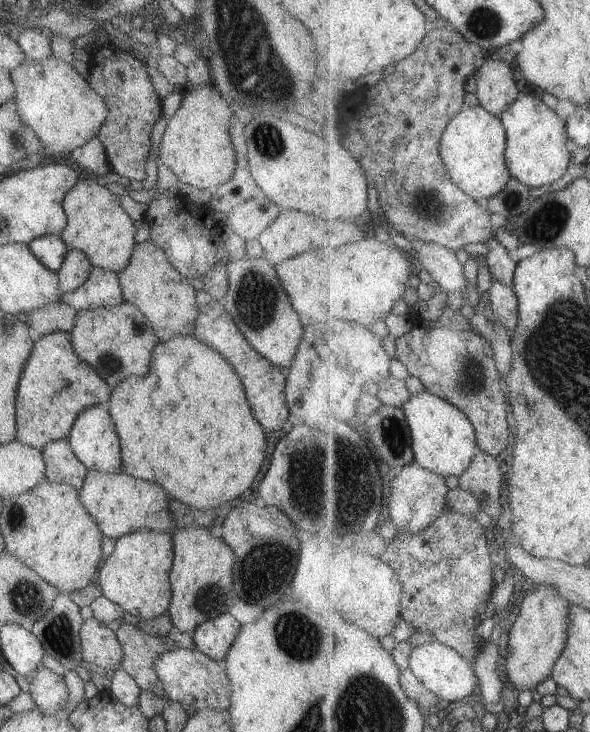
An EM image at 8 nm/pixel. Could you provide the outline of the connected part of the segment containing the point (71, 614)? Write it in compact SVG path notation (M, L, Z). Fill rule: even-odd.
M57 592L51 608L35 620L31 626L31 634L41 644L43 652L54 658L64 670L73 671L83 662L81 658L81 646L79 646L79 630L83 624L83 618L79 614L77 607L70 599L67 593Z

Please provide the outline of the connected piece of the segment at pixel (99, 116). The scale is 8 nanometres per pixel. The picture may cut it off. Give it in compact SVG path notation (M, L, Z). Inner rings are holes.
M53 55L45 60L30 60L25 57L19 66L15 66L9 72L9 78L13 82L15 92L13 102L16 106L17 116L33 132L33 135L37 136L37 140L40 142L40 151L46 154L69 155L71 150L80 148L91 136L97 135L105 116L107 116L105 102L89 88L89 84L77 74L75 68Z

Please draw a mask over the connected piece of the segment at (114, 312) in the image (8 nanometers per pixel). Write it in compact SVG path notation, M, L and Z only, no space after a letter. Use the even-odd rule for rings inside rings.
M127 302L117 307L77 311L69 338L73 352L85 364L89 364L112 389L129 376L137 378L145 376L145 372L149 371L151 352L158 343L143 314L133 304Z

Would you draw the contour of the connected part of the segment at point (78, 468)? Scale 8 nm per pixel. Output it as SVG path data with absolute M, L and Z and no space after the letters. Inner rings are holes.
M65 439L43 446L40 451L43 458L44 478L55 483L64 483L79 491L85 480L85 466L75 458Z

